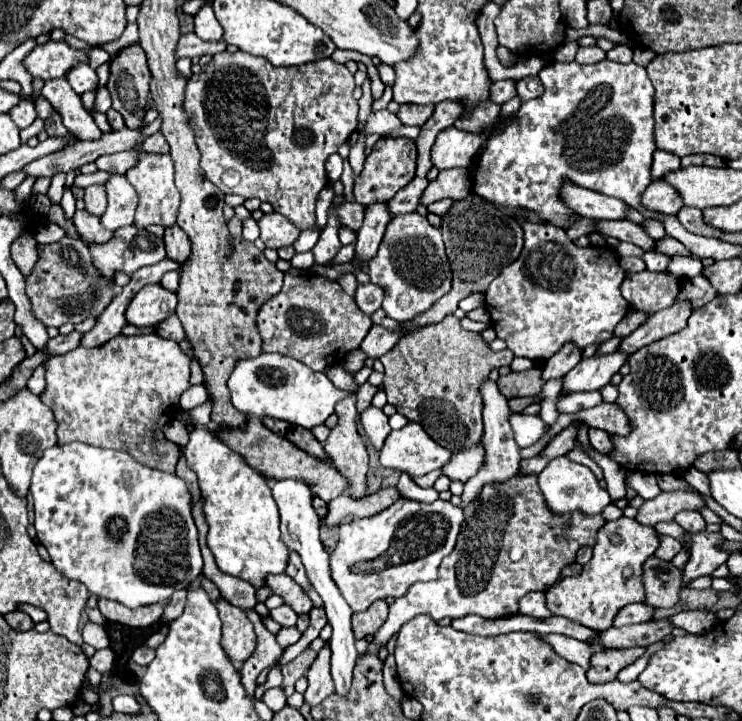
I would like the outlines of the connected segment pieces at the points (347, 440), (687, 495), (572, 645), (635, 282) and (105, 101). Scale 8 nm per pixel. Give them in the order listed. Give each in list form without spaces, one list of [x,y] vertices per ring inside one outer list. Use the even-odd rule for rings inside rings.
[[[348,396],[344,400],[340,400],[336,404],[336,414],[338,414],[338,424],[332,428],[330,436],[324,442],[324,450],[330,456],[332,464],[340,470],[340,474],[348,480],[348,488],[346,494],[350,498],[364,498],[368,496],[368,484],[366,484],[366,474],[368,474],[368,452],[366,452],[366,444],[362,440],[362,436],[356,430],[356,420],[358,420],[358,412],[356,412],[356,396]]]
[[[690,486],[690,490],[672,490],[660,492],[654,500],[648,500],[640,506],[636,520],[646,526],[654,526],[658,522],[674,522],[676,512],[682,510],[700,510],[706,508],[702,494]]]
[[[546,634],[542,636],[542,640],[546,644],[552,646],[552,650],[562,656],[564,660],[570,660],[574,664],[580,664],[584,670],[588,670],[590,666],[590,656],[592,656],[592,646],[580,640],[572,640],[568,636],[562,634]]]
[[[638,272],[626,274],[622,282],[622,296],[634,310],[656,312],[672,306],[676,298],[676,280],[668,272]]]
[[[98,88],[98,92],[96,92],[96,102],[94,102],[94,108],[92,108],[92,112],[106,112],[110,108],[110,94],[108,94],[108,90],[106,88]]]

